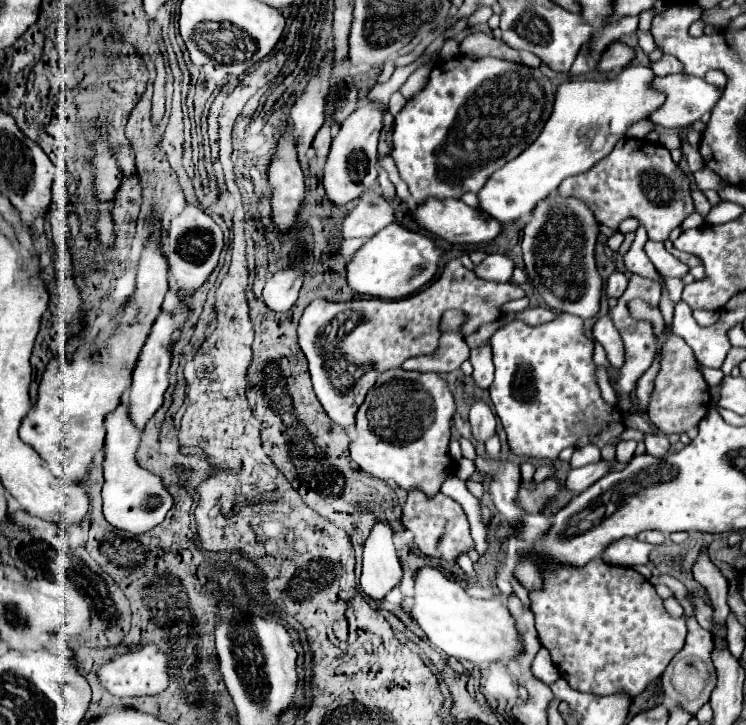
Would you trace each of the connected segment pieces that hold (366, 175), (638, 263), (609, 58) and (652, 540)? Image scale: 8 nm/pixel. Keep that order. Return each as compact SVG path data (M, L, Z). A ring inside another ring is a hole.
M366 102L364 106L356 108L344 122L338 132L338 136L332 140L330 136L330 122L324 122L324 126L318 130L316 138L312 142L312 147L318 152L318 156L327 156L328 162L324 166L324 178L322 184L326 188L326 196L336 204L342 206L354 198L358 198L364 190L372 188L376 184L378 168L376 168L376 146L378 146L378 136L382 130L382 116L384 116L384 106L376 102Z
M640 226L640 228L636 230L636 238L634 238L630 250L624 254L624 266L626 266L628 272L636 272L636 274L640 274L640 276L648 276L648 278L652 278L652 280L656 280L656 282L662 284L660 274L656 272L656 268L652 266L652 262L648 260L646 252L644 252L646 240L648 240L646 230Z
M612 42L600 56L598 62L598 70L602 72L610 72L610 70L622 70L624 66L630 64L630 60L634 58L634 50L628 48L626 44L620 42Z
M650 530L650 532L642 532L640 536L638 536L638 540L640 542L648 542L648 544L664 544L666 542L666 534L664 532L656 532L656 530Z

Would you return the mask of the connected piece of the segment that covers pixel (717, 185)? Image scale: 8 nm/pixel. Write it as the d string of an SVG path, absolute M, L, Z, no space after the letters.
M700 168L698 172L694 172L694 180L696 180L696 186L700 188L700 190L720 190L720 188L724 188L726 184L720 180L720 176L716 176L710 168Z

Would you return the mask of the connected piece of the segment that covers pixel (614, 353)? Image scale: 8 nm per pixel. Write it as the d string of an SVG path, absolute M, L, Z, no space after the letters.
M602 316L596 320L596 324L592 326L592 338L598 344L602 344L610 364L620 368L624 362L624 346L622 346L618 330L612 326L612 320L608 316Z

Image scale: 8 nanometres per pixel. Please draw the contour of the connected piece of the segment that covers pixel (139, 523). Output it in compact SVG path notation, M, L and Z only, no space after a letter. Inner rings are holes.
M126 394L122 404L106 416L106 440L104 440L104 486L102 486L102 500L104 500L104 518L118 530L144 534L158 526L166 512L172 508L174 498L168 492L164 480L146 468L136 464L136 448L140 444L140 432L126 416Z

